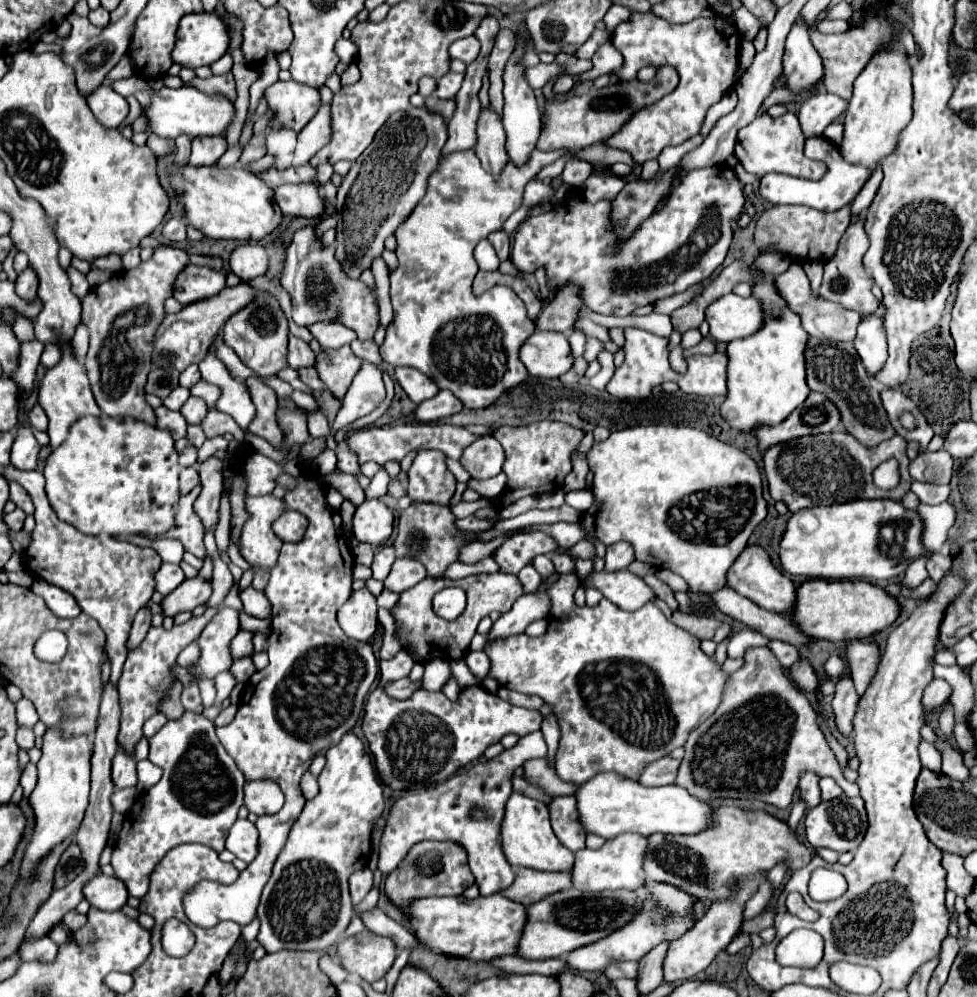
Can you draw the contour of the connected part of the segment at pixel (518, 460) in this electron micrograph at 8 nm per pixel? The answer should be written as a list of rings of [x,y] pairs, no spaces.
[[[538,420],[528,426],[500,426],[494,430],[494,436],[506,452],[502,470],[506,472],[508,498],[492,498],[496,510],[502,510],[504,506],[524,496],[540,496],[560,490],[564,486],[564,478],[572,470],[570,454],[578,446],[578,440],[582,438],[582,430],[572,428],[564,422]]]

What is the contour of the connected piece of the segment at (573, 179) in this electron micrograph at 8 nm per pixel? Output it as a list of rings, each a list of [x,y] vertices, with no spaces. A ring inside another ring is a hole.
[[[570,160],[562,172],[562,180],[572,186],[580,186],[592,174],[592,166],[582,160]]]

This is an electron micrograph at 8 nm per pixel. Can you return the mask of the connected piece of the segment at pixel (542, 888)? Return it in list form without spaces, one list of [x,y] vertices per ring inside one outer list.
[[[518,868],[514,884],[502,894],[510,900],[518,900],[524,906],[530,906],[570,886],[572,872],[538,872],[532,868]]]

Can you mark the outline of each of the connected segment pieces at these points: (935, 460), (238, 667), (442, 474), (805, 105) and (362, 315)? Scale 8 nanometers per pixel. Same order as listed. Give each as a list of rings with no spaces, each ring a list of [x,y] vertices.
[[[924,452],[910,462],[910,476],[920,482],[936,482],[950,484],[956,460],[946,452]]]
[[[251,657],[242,658],[233,662],[230,672],[239,683],[248,683],[250,677],[256,672]]]
[[[422,450],[408,470],[408,496],[418,502],[450,504],[456,490],[456,478],[444,464],[442,452]]]
[[[814,94],[808,100],[802,102],[800,108],[800,126],[806,138],[816,138],[822,136],[824,128],[834,122],[842,112],[846,110],[846,102],[838,100],[834,94]]]
[[[312,226],[296,230],[294,240],[286,246],[280,282],[292,296],[292,318],[298,326],[340,320],[342,324],[352,328],[360,340],[374,336],[378,328],[378,306],[370,288],[360,280],[342,276],[342,268],[334,260],[334,246],[324,248],[322,240],[314,236]]]

